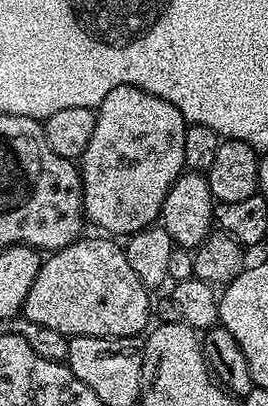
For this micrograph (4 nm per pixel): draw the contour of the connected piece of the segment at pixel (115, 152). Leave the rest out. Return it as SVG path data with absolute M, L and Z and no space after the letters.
M121 85L112 91L108 91L108 95L104 95L104 99L96 106L94 114L96 119L96 127L92 127L92 139L88 139L88 147L84 147L80 158L80 172L82 174L82 211L87 222L90 221L94 225L99 225L101 232L106 235L118 235L114 233L122 233L121 235L129 235L131 233L139 233L141 229L146 229L149 225L155 224L162 216L162 208L164 207L164 199L168 196L168 191L172 187L172 183L186 169L186 160L184 159L184 135L186 134L186 126L188 122L184 119L184 115L180 115L180 111L172 103L168 103L164 99L160 99L156 95L152 95L148 91L144 91L140 87L132 87L131 85Z

